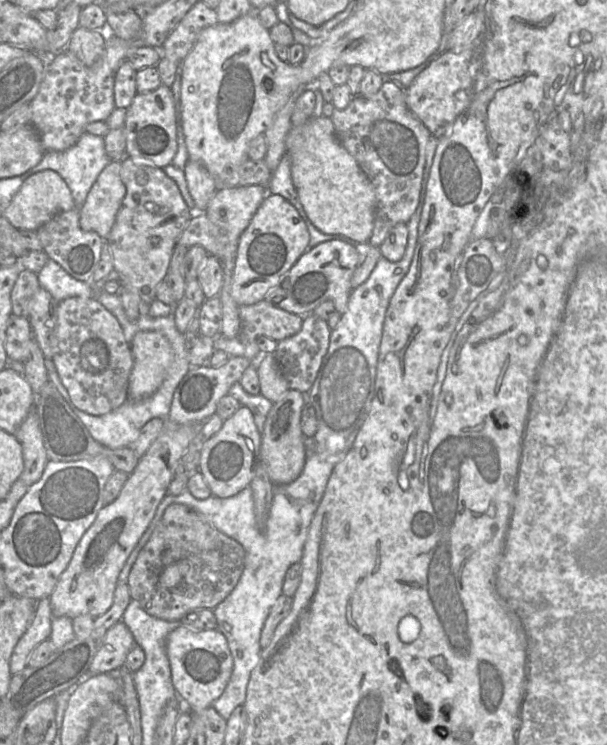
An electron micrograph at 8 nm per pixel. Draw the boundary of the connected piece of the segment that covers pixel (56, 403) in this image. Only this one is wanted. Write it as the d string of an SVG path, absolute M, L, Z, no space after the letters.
M48 382L44 389L34 394L34 407L39 418L43 442L49 460L71 462L95 457L107 458L112 466L131 474L139 461L139 456L131 447L112 449L96 441L74 411L74 406L62 396L56 386Z

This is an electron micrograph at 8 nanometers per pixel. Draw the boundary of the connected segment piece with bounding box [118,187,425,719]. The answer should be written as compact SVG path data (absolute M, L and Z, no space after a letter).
M423 187L419 206L406 224L408 243L402 259L398 262L390 262L383 257L378 260L368 279L352 290L347 310L342 314L339 324L331 331L329 347L319 374L309 392L304 394L307 404L315 410L317 432L312 437L305 437L306 461L300 476L290 484L274 485L273 501L265 529L261 531L257 526L250 486L229 498L211 496L207 499L196 499L187 489L177 496L167 494L119 574L118 581L127 584L139 552L149 540L166 508L174 503L191 507L204 516L214 528L243 546L245 565L241 577L231 593L213 609L217 630L226 637L233 658L228 684L222 695L212 704L224 719L228 719L234 709L245 702L250 674L260 659L260 636L265 620L278 597L283 594L283 581L288 568L301 561L309 527L324 496L331 473L352 448L370 410L385 315L391 297L408 272L413 258L424 192Z

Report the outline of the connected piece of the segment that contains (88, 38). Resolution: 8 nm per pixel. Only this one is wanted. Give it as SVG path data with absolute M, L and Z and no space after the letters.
M78 27L72 34L66 51L75 55L84 65L94 65L104 54L106 41L101 33Z

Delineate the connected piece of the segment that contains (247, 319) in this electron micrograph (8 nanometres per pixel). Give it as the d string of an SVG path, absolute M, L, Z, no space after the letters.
M264 300L253 305L241 306L239 308L239 318L240 328L238 335L232 339L224 336L216 337L213 348L214 351L223 351L230 356L245 357L252 361L252 366L255 368L257 368L257 362L262 357L262 354L266 354L260 351L257 345L256 340L258 337L264 336L279 342L300 332L303 323L302 316L277 308Z

